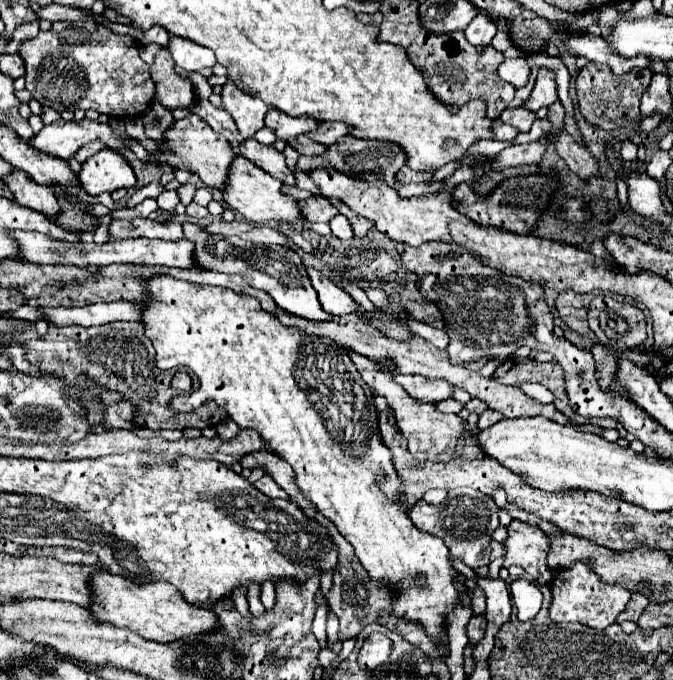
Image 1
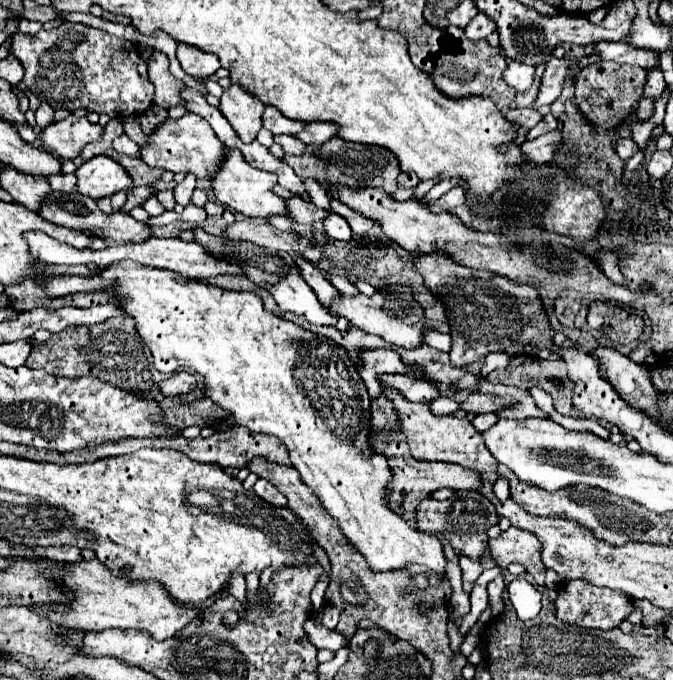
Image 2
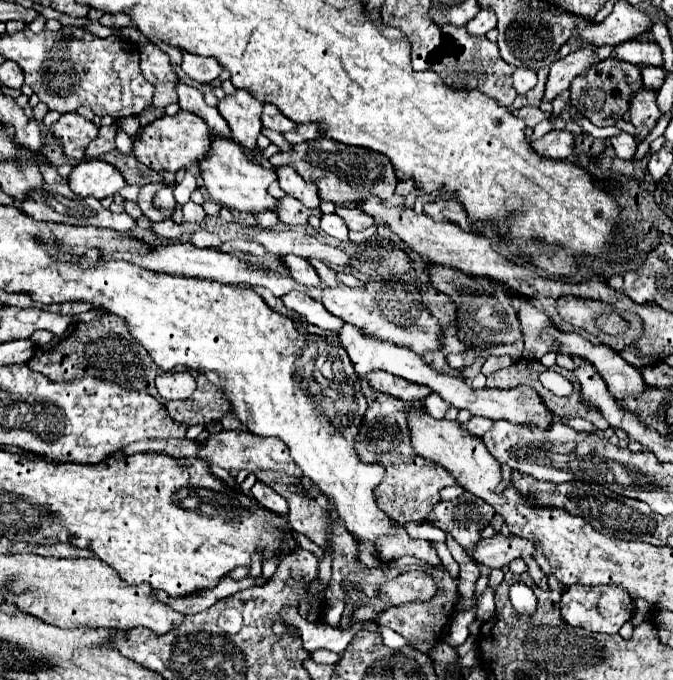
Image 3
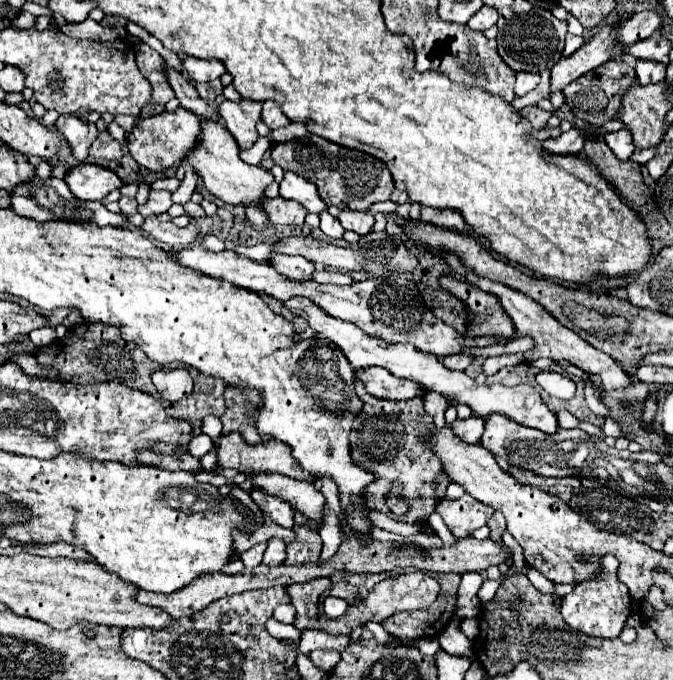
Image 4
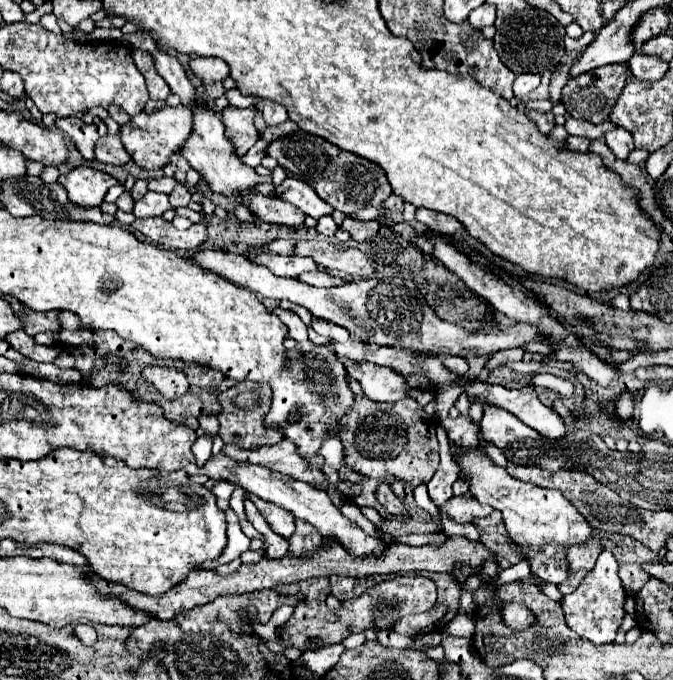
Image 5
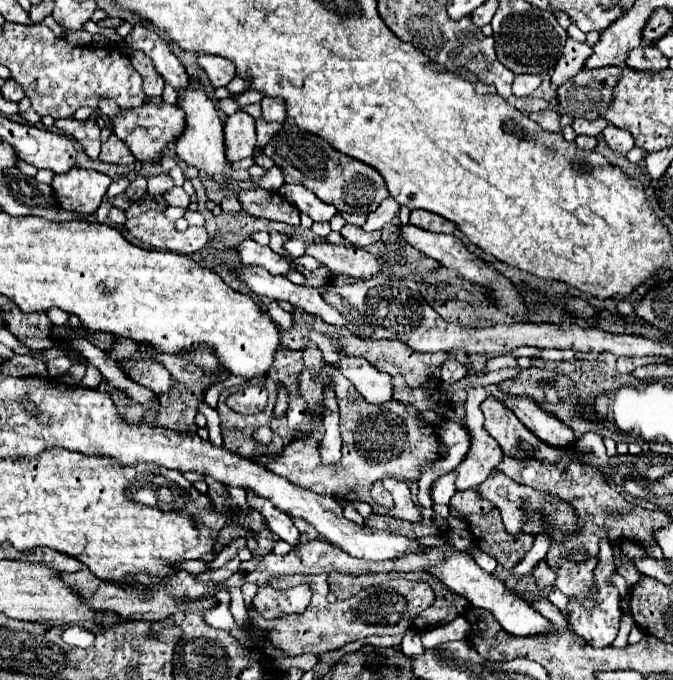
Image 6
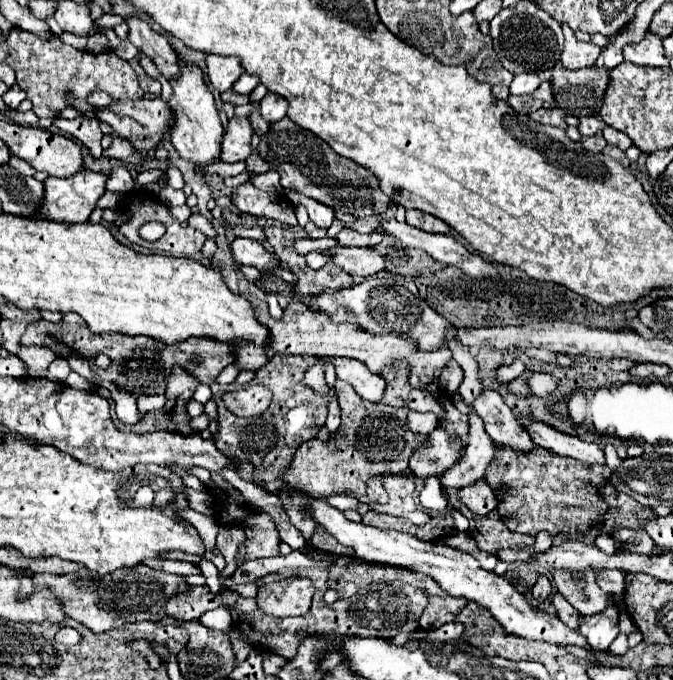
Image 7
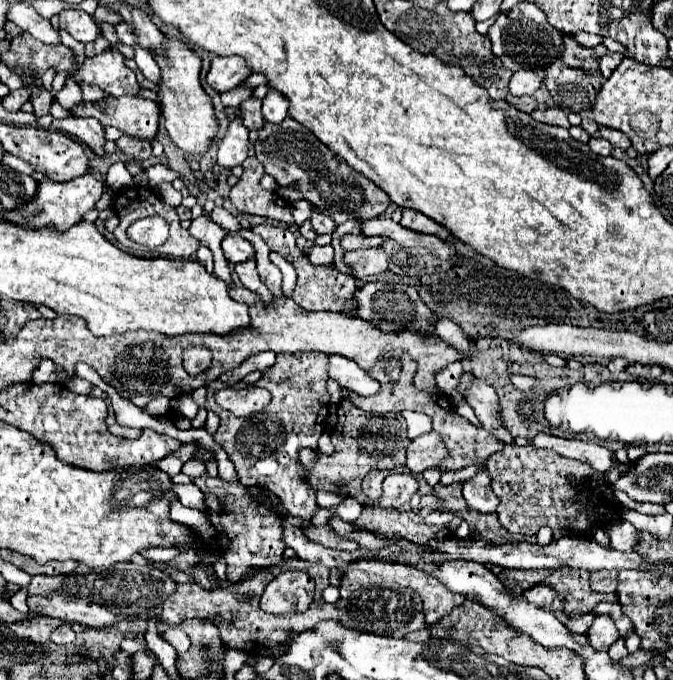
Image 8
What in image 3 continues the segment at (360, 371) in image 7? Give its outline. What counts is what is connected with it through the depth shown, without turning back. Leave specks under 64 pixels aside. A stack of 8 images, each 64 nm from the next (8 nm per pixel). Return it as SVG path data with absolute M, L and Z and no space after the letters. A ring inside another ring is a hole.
M382 370L370 372L366 376L366 380L368 380L372 390L394 396L398 400L424 400L428 394L432 394L432 390L426 386L418 386L414 382L408 382L404 378L392 376L392 374L382 372Z

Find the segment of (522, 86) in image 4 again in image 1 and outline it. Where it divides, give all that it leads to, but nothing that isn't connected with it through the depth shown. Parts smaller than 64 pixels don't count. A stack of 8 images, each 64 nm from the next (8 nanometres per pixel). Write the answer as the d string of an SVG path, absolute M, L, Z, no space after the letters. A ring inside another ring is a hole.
M512 58L512 60L504 60L502 66L498 68L498 76L512 84L514 88L522 88L528 82L530 76L530 66L524 58Z

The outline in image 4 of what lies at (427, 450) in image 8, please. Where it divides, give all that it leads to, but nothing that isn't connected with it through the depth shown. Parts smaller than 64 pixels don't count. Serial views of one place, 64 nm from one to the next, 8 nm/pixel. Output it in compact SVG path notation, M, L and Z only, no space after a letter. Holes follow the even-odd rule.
M470 416L468 420L454 420L454 422L450 422L450 428L454 430L456 436L462 436L464 442L476 444L476 442L480 442L480 436L484 432L484 418ZM434 511L429 517L427 522L436 531L437 535L442 539L444 545L452 545L456 541L453 534L448 527L444 524L442 517Z

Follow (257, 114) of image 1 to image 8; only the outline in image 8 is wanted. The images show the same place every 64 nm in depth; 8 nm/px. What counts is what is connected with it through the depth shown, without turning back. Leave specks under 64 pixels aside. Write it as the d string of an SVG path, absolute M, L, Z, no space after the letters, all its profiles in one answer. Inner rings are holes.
M234 118L218 146L218 164L224 168L240 166L248 156L248 130L240 118Z

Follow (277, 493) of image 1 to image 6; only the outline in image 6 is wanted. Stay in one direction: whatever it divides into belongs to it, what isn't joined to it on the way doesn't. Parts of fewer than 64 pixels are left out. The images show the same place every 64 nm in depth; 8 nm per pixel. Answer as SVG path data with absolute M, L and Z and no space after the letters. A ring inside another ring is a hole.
M248 496L248 506L254 508L254 510L258 510L264 516L264 520L268 522L268 526L274 530L274 534L280 540L288 542L290 546L298 546L300 532L294 528L294 524L292 524L292 520L290 520L288 514L284 514L270 500L264 500L260 496Z

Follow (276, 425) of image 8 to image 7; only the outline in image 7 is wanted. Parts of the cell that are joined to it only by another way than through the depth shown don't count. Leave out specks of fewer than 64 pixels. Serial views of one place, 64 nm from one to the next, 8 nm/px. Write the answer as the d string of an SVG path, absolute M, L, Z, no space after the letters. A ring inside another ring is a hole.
M276 354L266 366L262 366L256 374L256 384L264 384L270 392L272 392L272 402L270 406L260 414L260 416L252 416L252 418L240 418L230 414L230 410L226 410L226 406L222 406L222 398L220 392L222 388L216 388L216 392L212 392L212 400L218 406L218 432L216 432L216 446L222 454L226 454L228 458L234 458L236 462L252 462L254 464L254 474L248 478L248 482L252 484L262 484L268 492L282 496L284 502L284 510L290 516L290 522L302 532L302 536L306 540L310 540L310 536L314 534L314 518L310 514L310 502L314 500L308 492L304 492L302 488L290 486L284 480L284 472L290 468L290 462L294 460L294 450L316 438L320 428L326 422L326 412L328 412L328 400L324 394L312 390L310 386L304 384L304 374L310 366L314 364L322 364L324 368L328 366L332 358L326 356L306 356L306 354Z

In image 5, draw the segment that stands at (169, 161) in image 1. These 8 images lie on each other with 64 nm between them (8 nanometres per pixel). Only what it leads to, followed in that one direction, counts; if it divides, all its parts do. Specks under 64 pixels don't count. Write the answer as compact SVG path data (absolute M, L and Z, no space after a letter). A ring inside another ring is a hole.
M178 104L174 108L162 106L160 110L156 110L152 114L140 112L140 114L132 116L130 122L120 126L120 140L138 166L142 166L146 170L160 170L162 166L168 164L168 158L180 150L180 146L182 146L182 142L186 142L190 130L192 130L192 112L188 106L182 106L182 104Z

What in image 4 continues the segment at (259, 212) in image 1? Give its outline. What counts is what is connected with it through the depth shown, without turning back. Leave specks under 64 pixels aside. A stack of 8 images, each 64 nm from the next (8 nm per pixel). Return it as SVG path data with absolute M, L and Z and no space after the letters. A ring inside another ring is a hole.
M204 120L200 126L200 140L194 146L194 150L186 154L186 160L202 176L206 190L212 192L216 198L220 198L222 202L238 206L244 206L248 202L258 204L264 198L264 186L268 186L270 180L274 180L274 176L260 166L250 166L242 162L238 152L240 152L238 144L220 122Z

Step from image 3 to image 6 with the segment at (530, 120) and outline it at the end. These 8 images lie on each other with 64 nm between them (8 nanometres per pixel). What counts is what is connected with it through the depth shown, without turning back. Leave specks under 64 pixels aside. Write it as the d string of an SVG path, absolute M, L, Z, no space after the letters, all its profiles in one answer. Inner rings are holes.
M540 110L540 112L532 112L528 114L534 122L538 122L542 128L550 130L550 132L560 132L562 130L562 124L560 124L560 112L556 110Z

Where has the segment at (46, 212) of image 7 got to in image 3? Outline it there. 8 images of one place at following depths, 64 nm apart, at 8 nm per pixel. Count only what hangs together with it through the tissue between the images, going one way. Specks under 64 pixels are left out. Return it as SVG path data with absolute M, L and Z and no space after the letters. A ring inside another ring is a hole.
M84 160L70 172L68 186L82 198L94 196L102 200L106 196L118 194L118 190L126 186L126 180L112 164L102 160Z

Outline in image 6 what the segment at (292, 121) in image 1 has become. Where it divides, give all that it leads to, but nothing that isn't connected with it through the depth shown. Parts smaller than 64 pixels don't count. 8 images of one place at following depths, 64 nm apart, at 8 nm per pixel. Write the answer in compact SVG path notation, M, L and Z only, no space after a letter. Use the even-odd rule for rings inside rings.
M264 96L262 102L262 118L268 122L284 122L286 120L286 104L282 98L270 98Z

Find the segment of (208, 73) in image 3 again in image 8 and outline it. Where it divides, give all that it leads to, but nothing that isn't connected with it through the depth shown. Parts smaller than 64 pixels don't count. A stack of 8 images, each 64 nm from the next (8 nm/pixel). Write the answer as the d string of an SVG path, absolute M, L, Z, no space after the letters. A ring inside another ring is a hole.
M216 56L212 60L206 82L216 92L226 92L226 90L242 84L250 74L252 74L252 70L248 68L248 64L242 56Z

